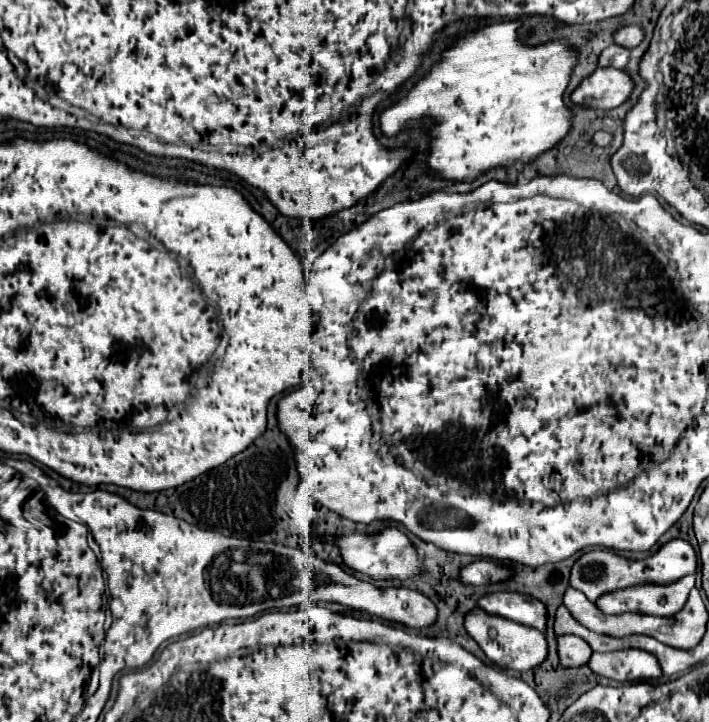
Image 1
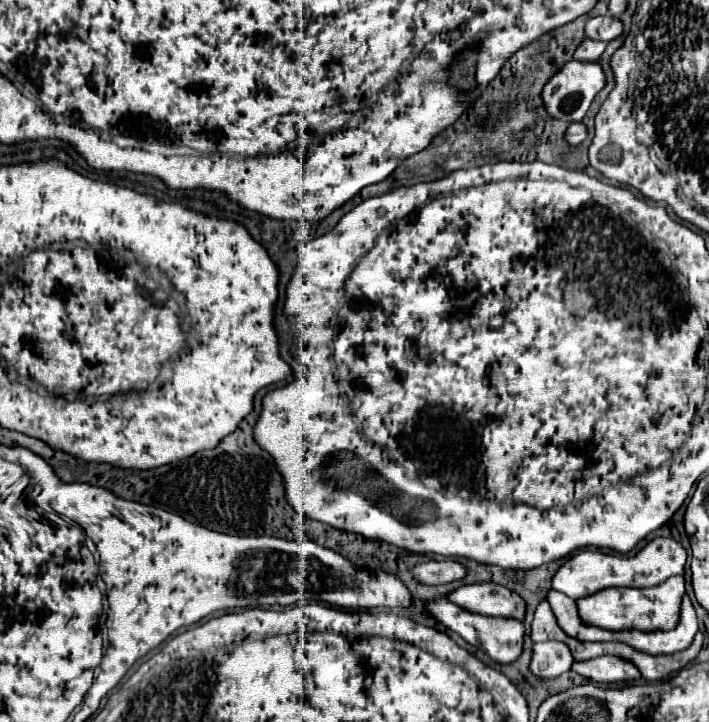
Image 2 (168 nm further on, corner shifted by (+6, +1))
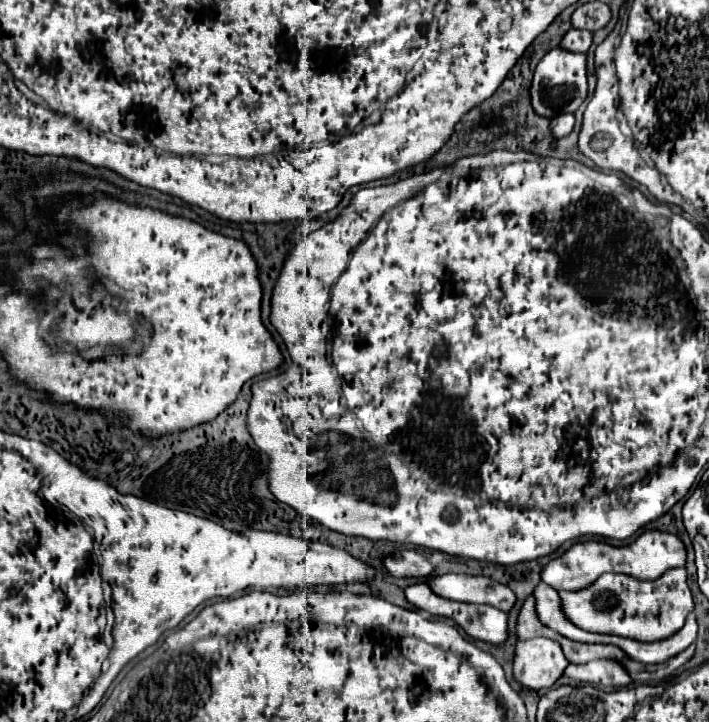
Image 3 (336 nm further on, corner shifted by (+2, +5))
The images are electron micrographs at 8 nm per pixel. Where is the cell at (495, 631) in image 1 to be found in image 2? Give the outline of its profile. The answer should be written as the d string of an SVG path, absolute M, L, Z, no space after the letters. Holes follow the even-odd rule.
M432 600L426 604L426 608L438 622L442 622L452 632L460 634L468 644L484 650L494 662L510 664L520 658L524 636L526 636L522 622L518 622L514 618L490 618L490 616L482 616L482 614L472 614L472 612L452 604L450 600Z

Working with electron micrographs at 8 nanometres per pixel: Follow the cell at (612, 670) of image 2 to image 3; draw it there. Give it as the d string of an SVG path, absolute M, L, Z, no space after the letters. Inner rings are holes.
M594 660L582 666L568 664L564 670L564 676L584 684L604 686L604 688L622 688L632 682L626 670L614 660Z

